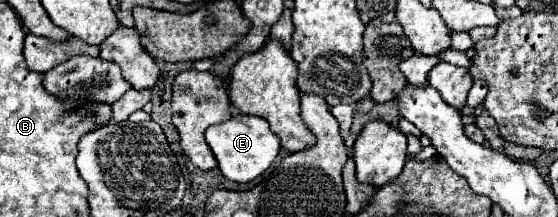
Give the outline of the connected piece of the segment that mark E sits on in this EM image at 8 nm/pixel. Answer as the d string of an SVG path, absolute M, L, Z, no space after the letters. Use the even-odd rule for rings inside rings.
M236 115L220 125L212 125L206 129L206 143L210 145L218 167L222 175L236 183L248 183L262 175L276 155L280 153L280 139L270 131L270 125L262 117L248 117L248 115Z

